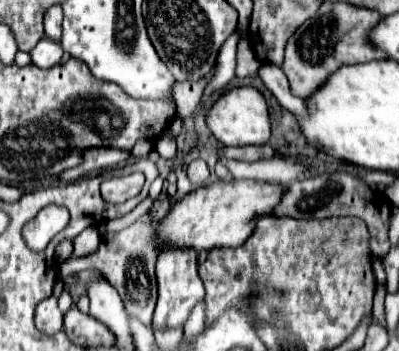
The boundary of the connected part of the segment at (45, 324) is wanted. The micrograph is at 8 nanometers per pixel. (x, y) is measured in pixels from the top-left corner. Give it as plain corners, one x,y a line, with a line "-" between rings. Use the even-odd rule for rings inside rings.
50,296
38,304
36,308
38,330
42,330
44,334
56,334
62,330
62,322
64,322
64,314
58,308
56,296

